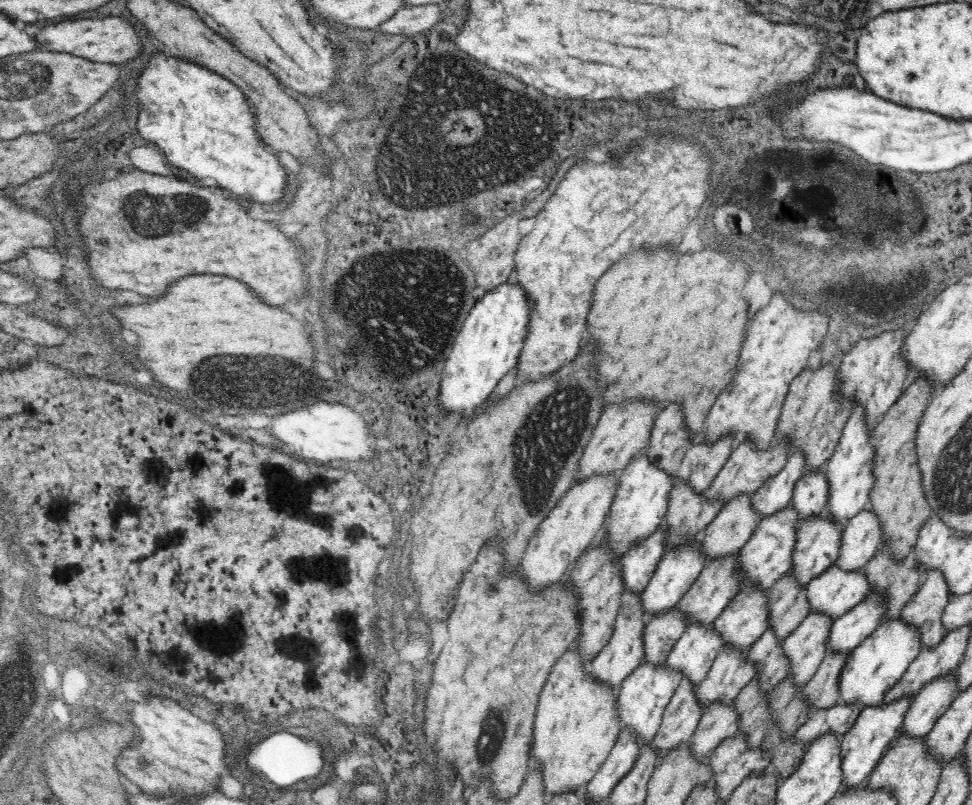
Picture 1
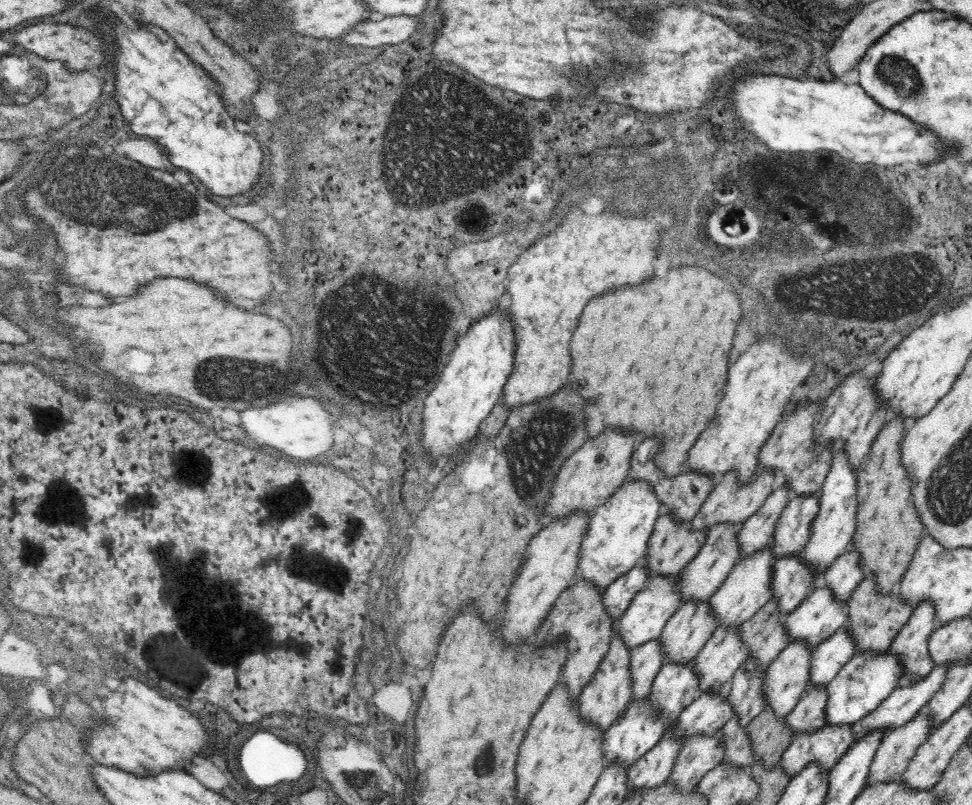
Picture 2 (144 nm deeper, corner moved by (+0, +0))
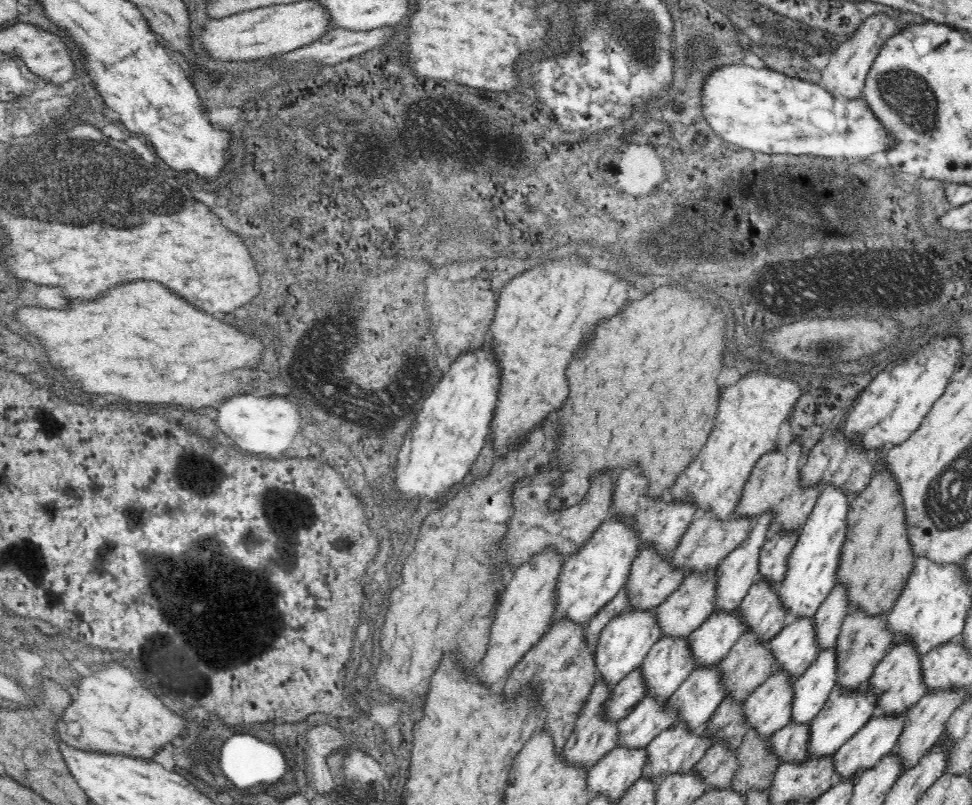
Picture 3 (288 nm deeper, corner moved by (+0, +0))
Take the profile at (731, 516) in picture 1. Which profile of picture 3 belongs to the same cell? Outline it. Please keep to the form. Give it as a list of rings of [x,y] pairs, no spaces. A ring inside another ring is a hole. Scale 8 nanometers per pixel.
[[[720,564],[714,568],[704,568],[704,570],[690,570],[680,588],[672,592],[660,606],[658,606],[658,626],[662,630],[662,636],[672,636],[672,638],[688,638],[694,630],[700,628],[704,620],[708,620],[714,610],[716,610],[716,588],[718,588],[718,570]]]

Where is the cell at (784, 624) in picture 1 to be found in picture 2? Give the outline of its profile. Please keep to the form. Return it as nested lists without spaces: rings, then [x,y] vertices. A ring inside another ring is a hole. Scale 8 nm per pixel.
[[[774,596],[756,612],[756,616],[742,624],[742,638],[750,646],[750,656],[756,656],[762,670],[768,670],[768,666],[790,642],[788,626],[784,626],[786,620],[788,616],[784,616],[780,602]]]

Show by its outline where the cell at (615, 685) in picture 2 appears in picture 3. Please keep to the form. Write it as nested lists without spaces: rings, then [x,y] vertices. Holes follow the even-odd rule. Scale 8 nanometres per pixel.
[[[600,674],[598,680],[594,682],[592,690],[584,698],[584,702],[580,706],[580,714],[576,718],[576,726],[574,726],[570,738],[568,738],[568,744],[562,750],[564,756],[570,762],[584,762],[590,768],[592,764],[596,764],[596,760],[600,756],[604,756],[608,750],[614,750],[614,746],[618,744],[618,740],[620,740],[620,720],[612,720],[606,714],[606,704],[608,704],[608,700],[612,696],[612,690],[614,690],[614,684],[606,682],[602,678],[602,674]]]

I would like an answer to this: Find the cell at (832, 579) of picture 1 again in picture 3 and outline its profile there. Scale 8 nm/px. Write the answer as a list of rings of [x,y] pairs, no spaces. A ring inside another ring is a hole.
[[[792,618],[778,636],[770,642],[776,664],[784,666],[788,674],[796,674],[796,680],[816,662],[822,646],[816,636],[816,624],[812,618]]]

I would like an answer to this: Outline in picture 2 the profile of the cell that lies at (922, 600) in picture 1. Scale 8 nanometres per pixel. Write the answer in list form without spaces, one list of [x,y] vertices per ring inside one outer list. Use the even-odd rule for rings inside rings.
[[[922,600],[914,614],[910,616],[908,624],[904,624],[898,632],[898,636],[892,642],[892,652],[898,654],[898,660],[902,662],[906,674],[902,676],[904,682],[910,684],[910,680],[916,680],[930,672],[934,668],[932,656],[930,656],[930,636],[938,628],[936,608],[932,602]]]

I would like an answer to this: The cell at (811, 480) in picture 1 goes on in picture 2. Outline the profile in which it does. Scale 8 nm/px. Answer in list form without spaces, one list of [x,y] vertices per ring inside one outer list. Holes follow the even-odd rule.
[[[820,490],[812,494],[792,494],[774,532],[776,560],[786,554],[804,552],[812,536],[812,522],[820,514]]]

